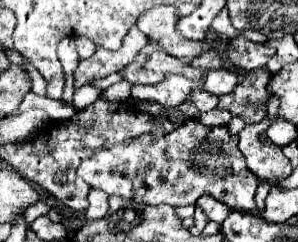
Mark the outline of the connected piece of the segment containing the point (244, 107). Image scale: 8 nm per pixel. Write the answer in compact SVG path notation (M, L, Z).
M265 67L247 73L243 83L239 83L233 93L229 93L227 97L219 97L219 107L243 117L245 123L261 121L265 117L269 77L271 73Z

